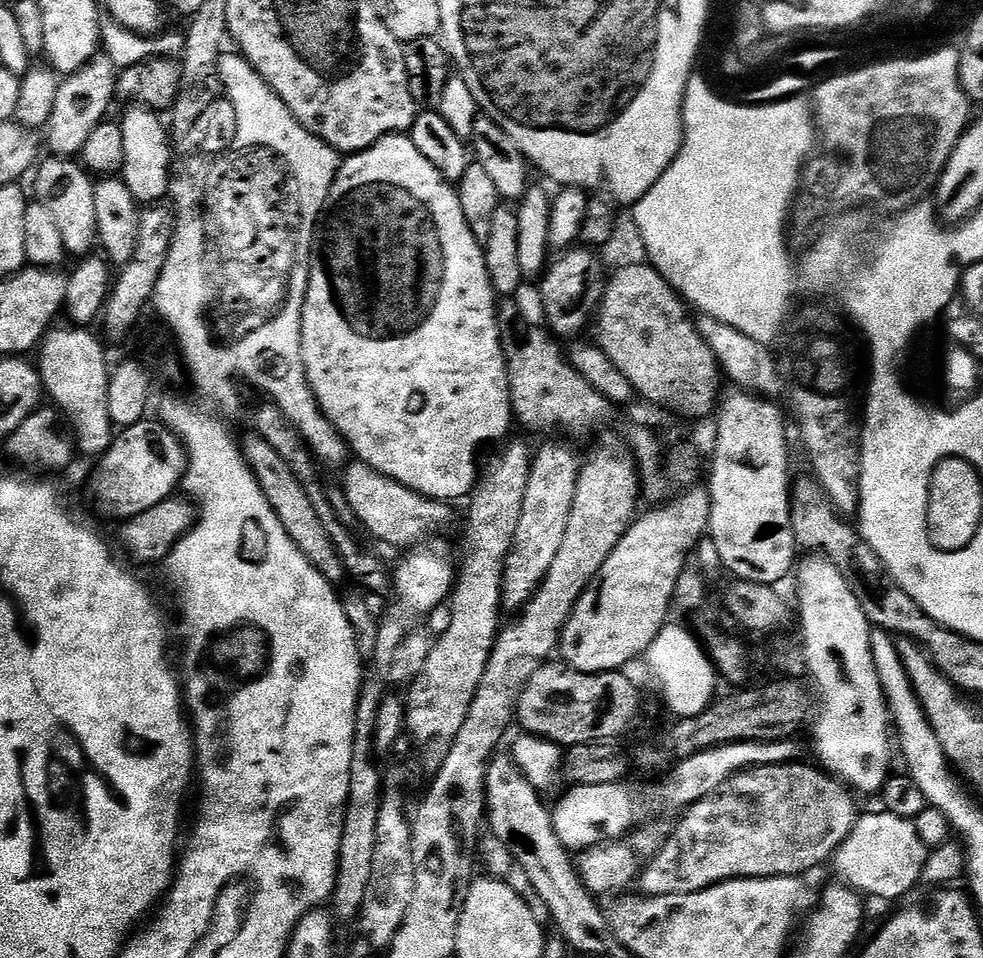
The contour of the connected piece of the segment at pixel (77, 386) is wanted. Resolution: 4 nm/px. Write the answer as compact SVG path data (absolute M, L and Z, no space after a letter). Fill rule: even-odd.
M84 326L67 327L53 327L38 344L40 382L47 399L49 396L53 400L49 401L63 413L70 428L72 423L75 447L88 456L99 458L114 439L114 425L107 408L110 367L98 337L91 336Z

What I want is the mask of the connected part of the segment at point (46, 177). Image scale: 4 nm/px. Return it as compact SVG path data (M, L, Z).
M41 159L34 168L36 200L48 211L49 218L56 223L55 235L64 244L65 253L72 255L73 252L76 258L83 258L98 244L94 218L93 177L75 159L47 159Z

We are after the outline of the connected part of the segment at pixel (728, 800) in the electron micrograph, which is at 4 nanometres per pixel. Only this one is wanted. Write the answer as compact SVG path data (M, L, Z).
M789 762L786 764L761 764L755 768L750 768L731 776L725 784L718 786L712 794L706 794L697 804L690 805L679 817L676 829L668 836L668 841L660 848L660 853L649 862L643 865L639 873L639 890L645 897L649 896L673 896L674 894L690 894L691 896L698 890L708 888L712 884L718 884L725 880L767 880L769 876L791 876L800 878L803 872L808 872L811 868L822 863L824 859L831 857L839 845L848 837L848 831L855 826L858 819L856 804L852 801L853 793L845 785L831 775L825 774L819 767L807 768L801 762Z

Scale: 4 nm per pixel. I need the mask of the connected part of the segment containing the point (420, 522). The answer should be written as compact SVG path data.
M359 462L350 464L343 469L344 500L348 503L349 510L356 515L357 522L374 539L408 550L413 546L423 545L425 543L423 540L427 536L442 531L451 522L453 508L451 503L420 496L414 490L386 478L386 474L365 464Z

